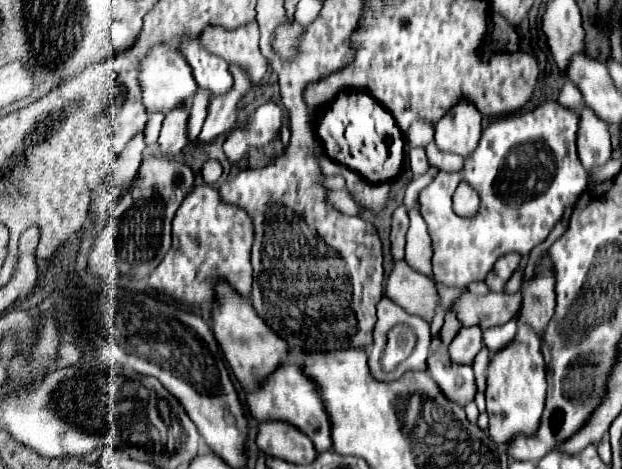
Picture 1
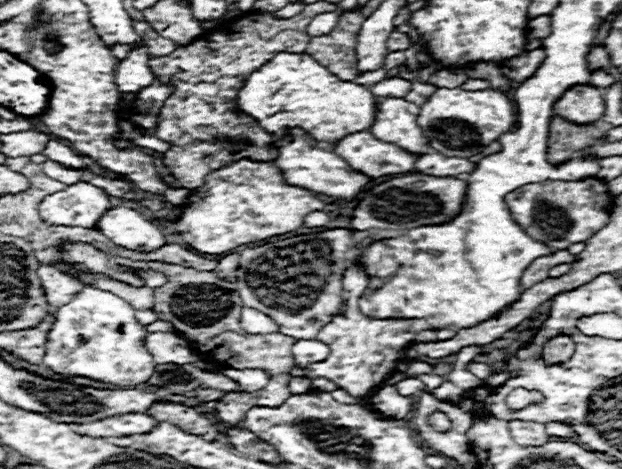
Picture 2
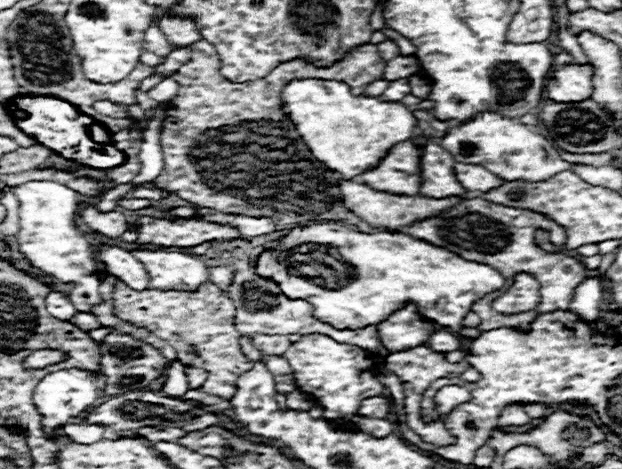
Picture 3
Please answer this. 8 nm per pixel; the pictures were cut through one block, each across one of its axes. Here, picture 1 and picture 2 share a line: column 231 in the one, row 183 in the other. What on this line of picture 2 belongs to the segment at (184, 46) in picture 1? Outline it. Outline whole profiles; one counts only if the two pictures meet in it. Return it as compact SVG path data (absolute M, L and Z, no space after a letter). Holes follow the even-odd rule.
M76 182L48 195L40 204L40 216L56 226L94 228L98 218L110 208L108 194L88 182Z

